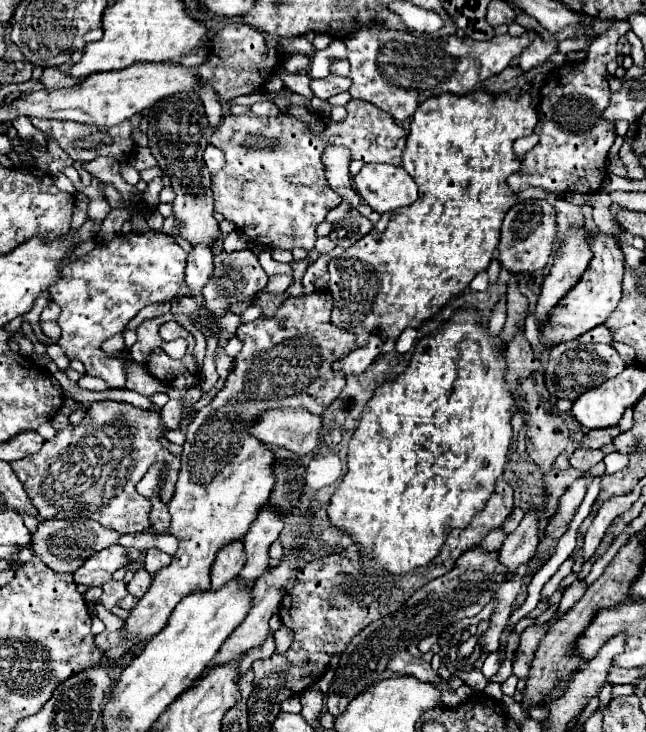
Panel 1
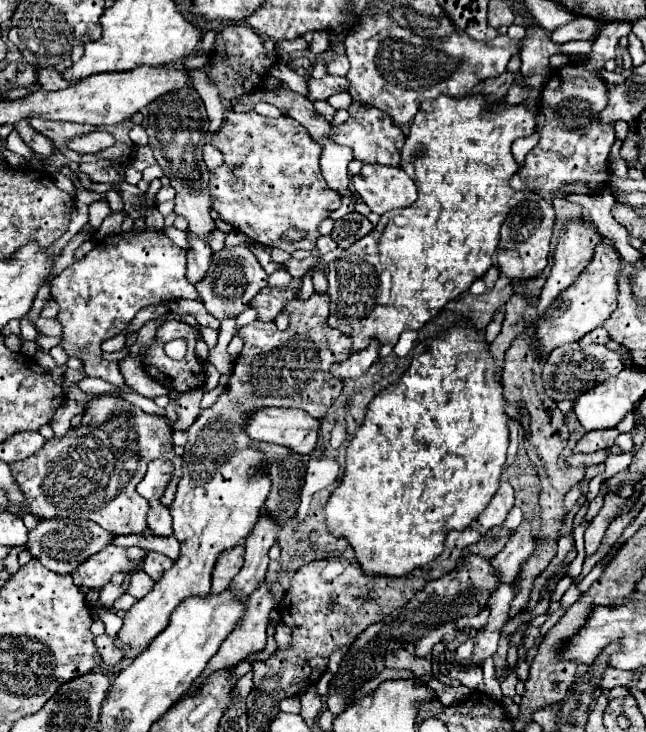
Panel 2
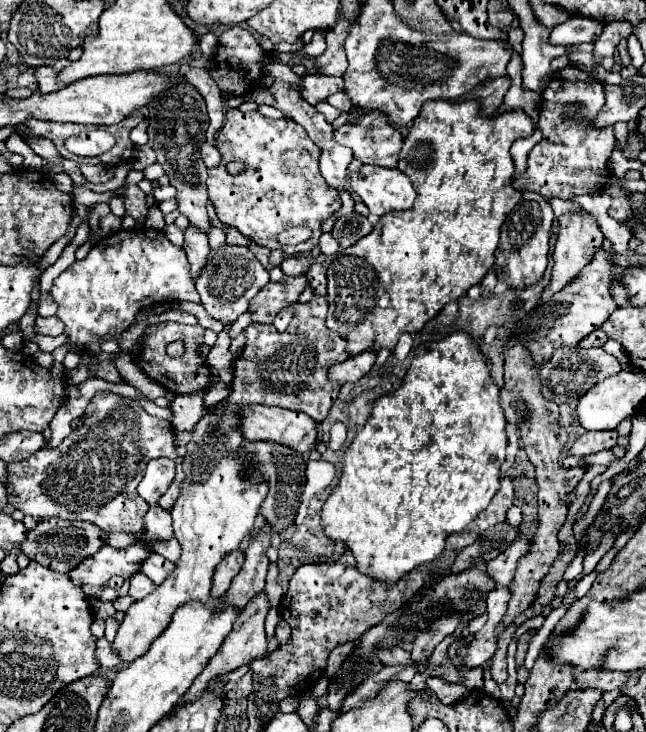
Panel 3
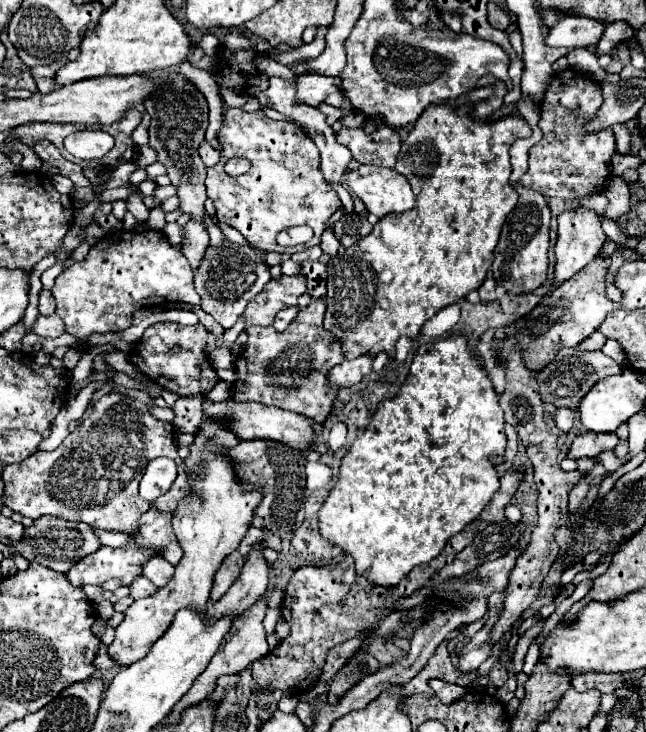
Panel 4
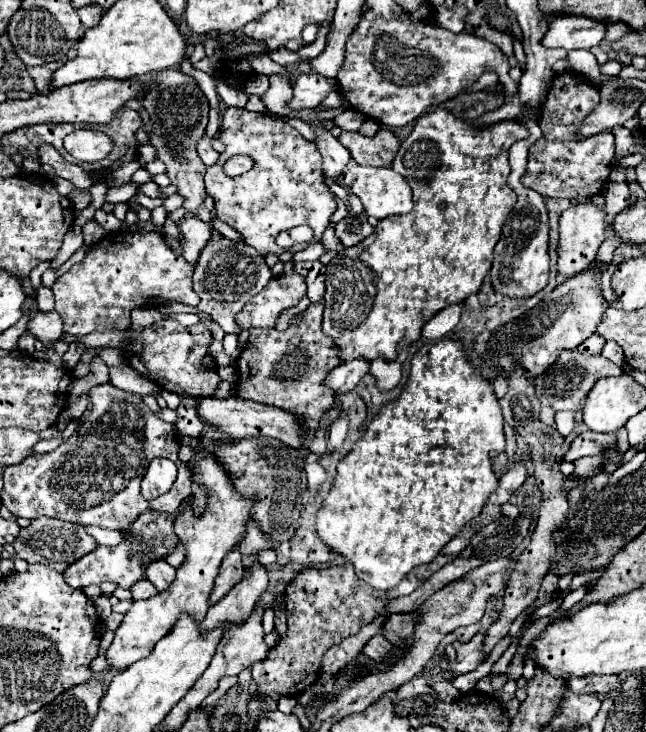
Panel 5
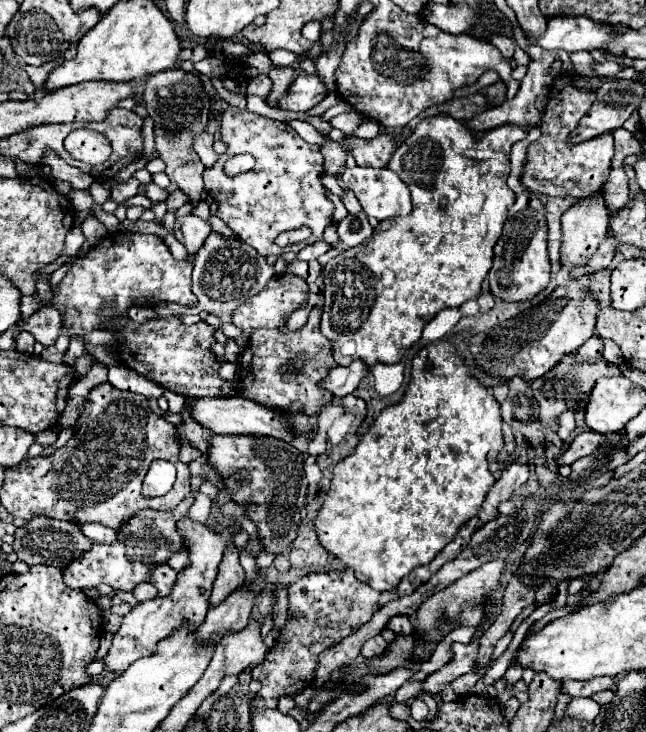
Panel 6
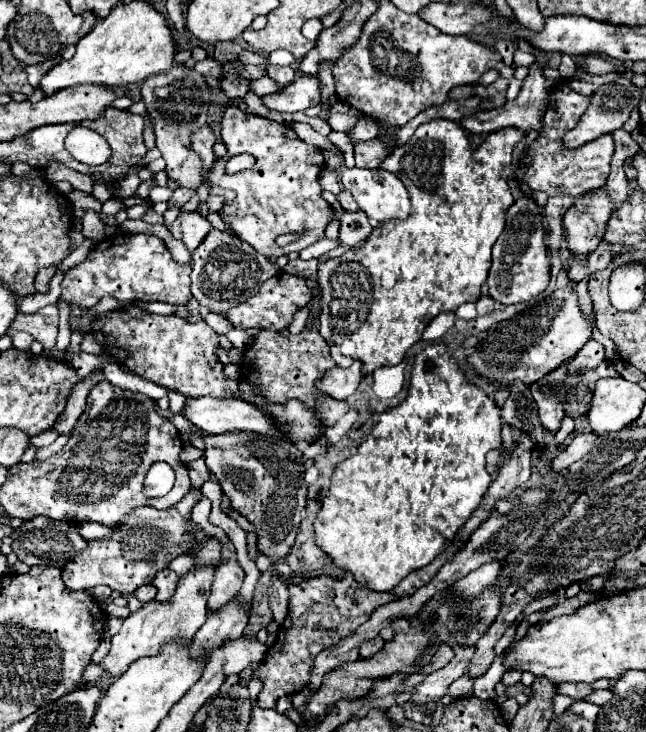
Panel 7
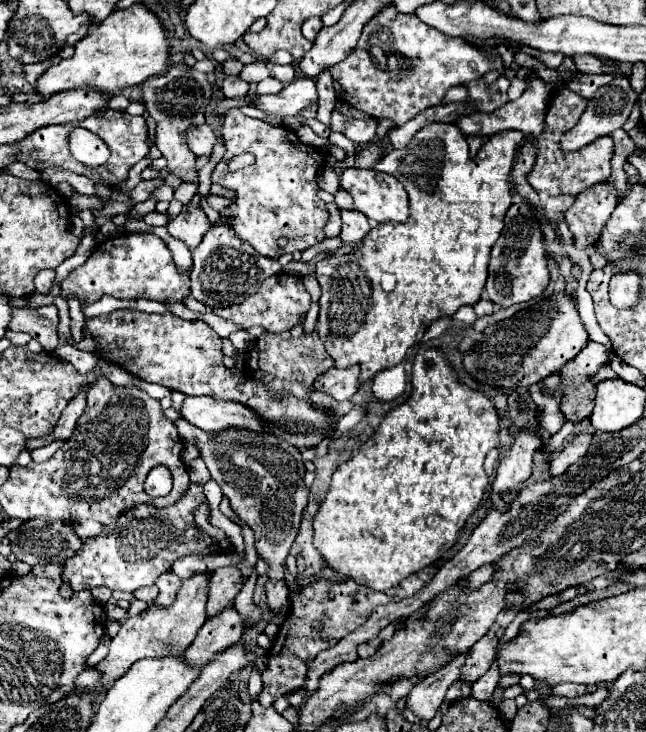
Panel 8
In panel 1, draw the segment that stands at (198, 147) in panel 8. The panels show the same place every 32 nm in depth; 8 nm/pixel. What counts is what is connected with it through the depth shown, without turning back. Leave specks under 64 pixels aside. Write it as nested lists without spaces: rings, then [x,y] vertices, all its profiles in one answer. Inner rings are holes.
[[[208,144],[208,148],[204,150],[204,162],[210,172],[218,172],[220,168],[224,168],[224,152]]]

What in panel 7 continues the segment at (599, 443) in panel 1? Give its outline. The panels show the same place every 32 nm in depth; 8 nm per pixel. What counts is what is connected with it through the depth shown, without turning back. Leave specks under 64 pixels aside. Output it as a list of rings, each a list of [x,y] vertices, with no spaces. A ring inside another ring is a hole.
[[[576,434],[576,438],[564,450],[560,450],[554,456],[552,470],[558,474],[564,468],[568,468],[568,464],[574,464],[576,460],[584,458],[592,450],[592,444],[594,442],[596,442],[596,434]]]

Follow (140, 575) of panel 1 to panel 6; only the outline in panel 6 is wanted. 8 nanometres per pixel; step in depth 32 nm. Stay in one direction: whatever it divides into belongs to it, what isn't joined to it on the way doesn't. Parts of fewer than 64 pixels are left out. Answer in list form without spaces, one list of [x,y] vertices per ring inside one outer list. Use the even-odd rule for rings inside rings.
[[[138,584],[136,588],[134,588],[134,592],[132,592],[140,602],[144,602],[144,600],[152,600],[152,598],[156,598],[156,588],[154,588],[154,584]]]

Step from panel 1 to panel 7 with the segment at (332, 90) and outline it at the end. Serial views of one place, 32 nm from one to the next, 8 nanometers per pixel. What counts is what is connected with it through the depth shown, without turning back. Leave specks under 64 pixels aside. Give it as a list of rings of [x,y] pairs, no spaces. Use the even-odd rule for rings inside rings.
[[[298,76],[278,94],[262,96],[262,104],[270,112],[302,112],[320,102],[320,82],[316,76]]]

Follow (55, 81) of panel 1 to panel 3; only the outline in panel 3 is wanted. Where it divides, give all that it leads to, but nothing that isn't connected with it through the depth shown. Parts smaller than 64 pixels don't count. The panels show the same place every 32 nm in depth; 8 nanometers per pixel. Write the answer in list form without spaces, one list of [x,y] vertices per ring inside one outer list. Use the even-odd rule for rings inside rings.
[[[52,66],[34,68],[34,76],[36,76],[40,92],[52,92],[52,90],[60,90],[64,86],[60,82],[56,82],[56,68],[52,68]]]

